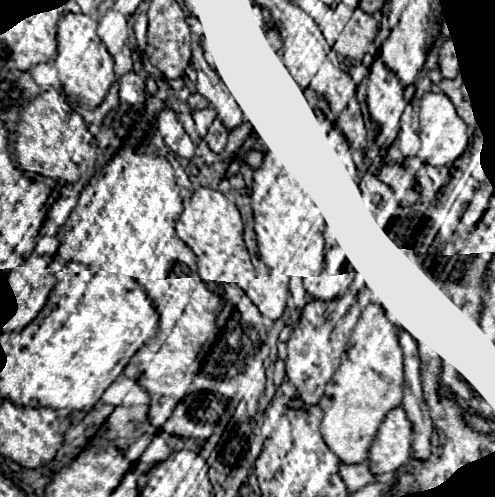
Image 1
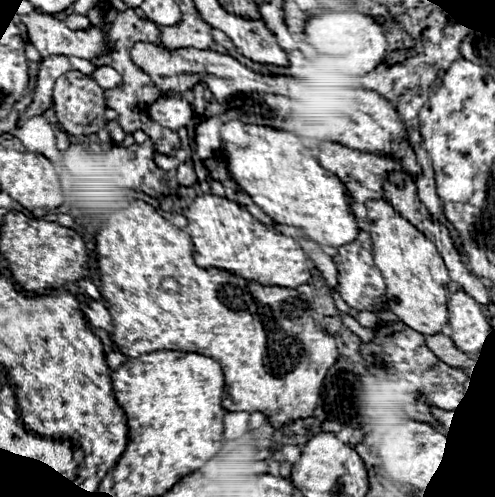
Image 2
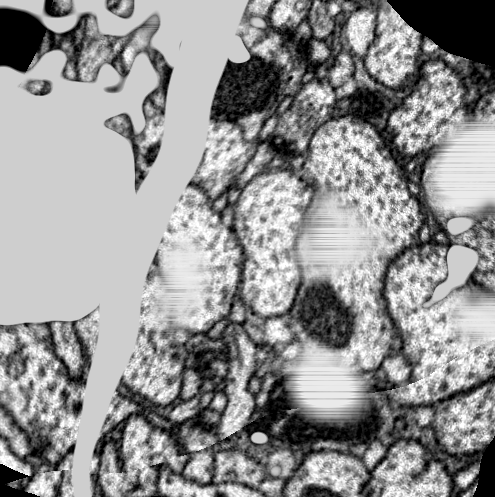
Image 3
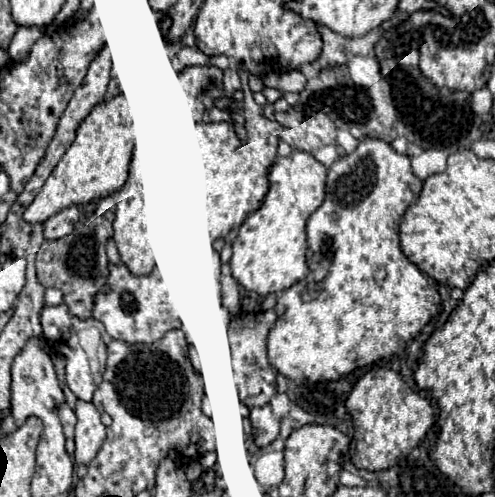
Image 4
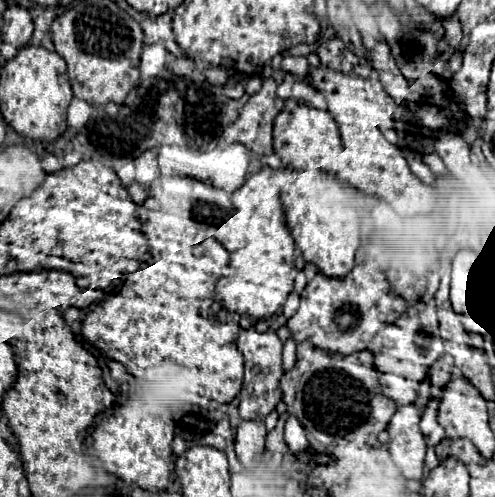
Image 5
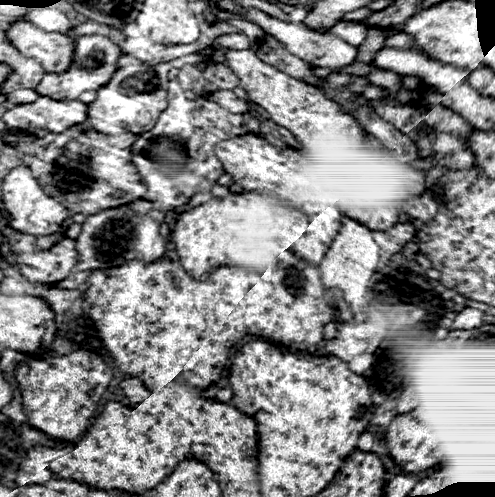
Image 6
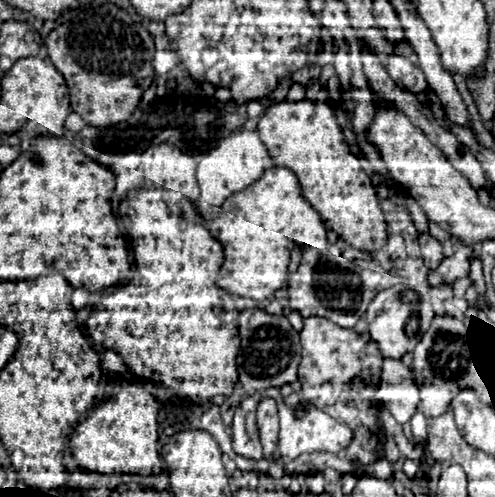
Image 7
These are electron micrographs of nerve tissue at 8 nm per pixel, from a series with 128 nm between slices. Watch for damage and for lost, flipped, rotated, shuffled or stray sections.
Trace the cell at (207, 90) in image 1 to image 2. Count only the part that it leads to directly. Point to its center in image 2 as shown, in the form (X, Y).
(172, 113)

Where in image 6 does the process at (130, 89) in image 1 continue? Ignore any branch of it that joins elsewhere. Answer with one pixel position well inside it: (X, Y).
(46, 267)

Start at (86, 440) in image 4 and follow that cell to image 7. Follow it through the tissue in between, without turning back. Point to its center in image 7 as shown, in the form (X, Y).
(397, 395)

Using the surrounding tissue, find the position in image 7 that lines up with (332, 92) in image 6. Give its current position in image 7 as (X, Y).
(420, 126)

